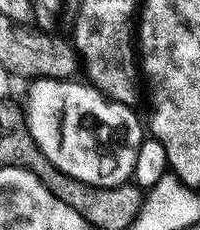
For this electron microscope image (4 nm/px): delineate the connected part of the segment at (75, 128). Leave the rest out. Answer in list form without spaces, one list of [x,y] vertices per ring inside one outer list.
[[[35,78],[28,86],[29,91],[25,94],[25,106],[23,105],[25,126],[39,153],[53,167],[68,178],[74,178],[88,186],[124,186],[132,179],[135,156],[139,156],[143,141],[143,122],[142,119],[141,122],[137,119],[138,111],[134,107],[113,102],[94,86],[81,80]]]

